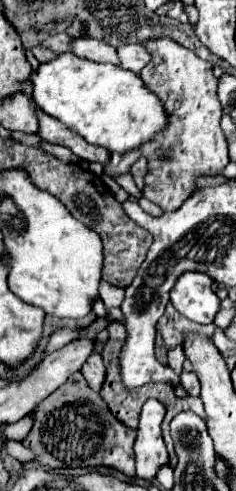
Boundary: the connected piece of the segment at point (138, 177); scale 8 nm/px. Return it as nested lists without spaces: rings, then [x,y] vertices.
[[[140,157],[140,159],[132,165],[130,173],[132,173],[134,181],[136,181],[136,187],[142,189],[142,187],[144,187],[144,175],[148,173],[148,159],[146,159],[146,157]]]

